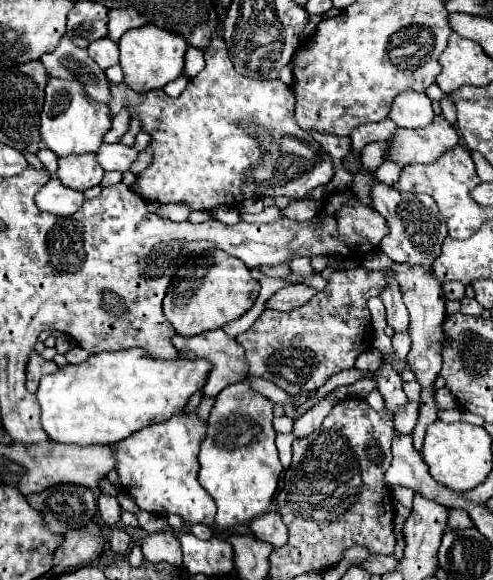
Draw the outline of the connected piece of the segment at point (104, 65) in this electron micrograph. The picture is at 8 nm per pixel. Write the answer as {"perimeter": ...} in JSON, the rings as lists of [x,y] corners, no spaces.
{"perimeter":[[[101,38],[101,40],[93,42],[87,50],[89,50],[89,56],[97,62],[97,66],[101,70],[107,70],[107,68],[119,64],[119,48],[109,38]]]}

